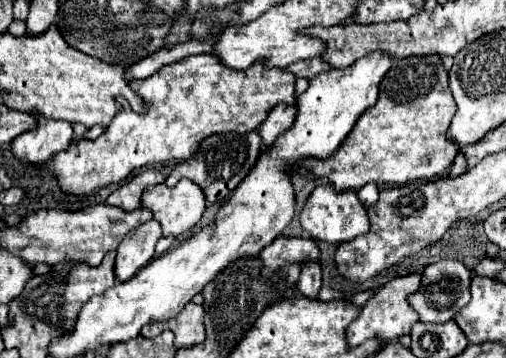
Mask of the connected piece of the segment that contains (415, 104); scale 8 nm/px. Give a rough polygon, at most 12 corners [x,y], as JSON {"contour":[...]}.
{"contour":[[438,55],[394,59],[378,103],[292,175],[340,191],[448,171]]}

